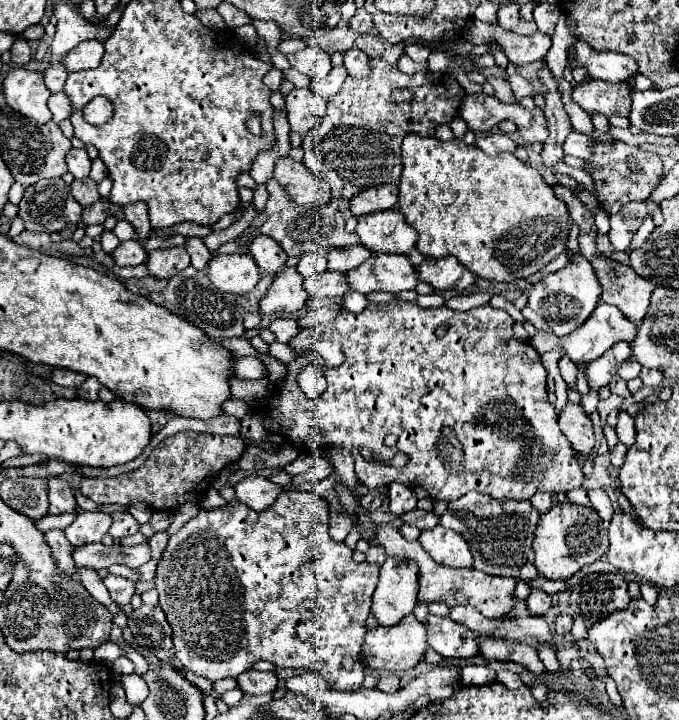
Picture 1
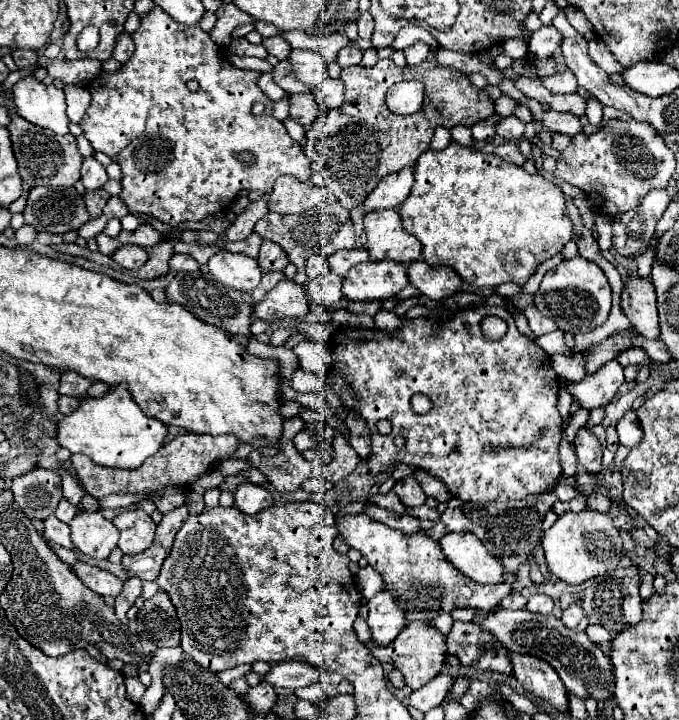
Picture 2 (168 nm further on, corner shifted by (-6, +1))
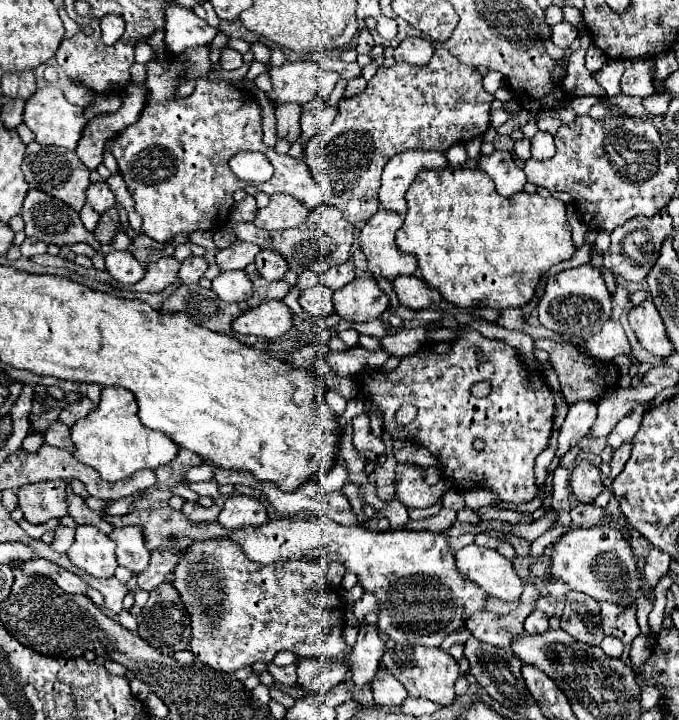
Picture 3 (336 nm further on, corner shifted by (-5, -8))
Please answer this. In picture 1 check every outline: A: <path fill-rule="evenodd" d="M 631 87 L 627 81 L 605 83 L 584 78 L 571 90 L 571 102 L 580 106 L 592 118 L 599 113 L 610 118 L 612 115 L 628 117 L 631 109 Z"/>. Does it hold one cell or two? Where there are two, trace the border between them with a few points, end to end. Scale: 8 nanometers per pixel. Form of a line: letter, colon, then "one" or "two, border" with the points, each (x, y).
A: one

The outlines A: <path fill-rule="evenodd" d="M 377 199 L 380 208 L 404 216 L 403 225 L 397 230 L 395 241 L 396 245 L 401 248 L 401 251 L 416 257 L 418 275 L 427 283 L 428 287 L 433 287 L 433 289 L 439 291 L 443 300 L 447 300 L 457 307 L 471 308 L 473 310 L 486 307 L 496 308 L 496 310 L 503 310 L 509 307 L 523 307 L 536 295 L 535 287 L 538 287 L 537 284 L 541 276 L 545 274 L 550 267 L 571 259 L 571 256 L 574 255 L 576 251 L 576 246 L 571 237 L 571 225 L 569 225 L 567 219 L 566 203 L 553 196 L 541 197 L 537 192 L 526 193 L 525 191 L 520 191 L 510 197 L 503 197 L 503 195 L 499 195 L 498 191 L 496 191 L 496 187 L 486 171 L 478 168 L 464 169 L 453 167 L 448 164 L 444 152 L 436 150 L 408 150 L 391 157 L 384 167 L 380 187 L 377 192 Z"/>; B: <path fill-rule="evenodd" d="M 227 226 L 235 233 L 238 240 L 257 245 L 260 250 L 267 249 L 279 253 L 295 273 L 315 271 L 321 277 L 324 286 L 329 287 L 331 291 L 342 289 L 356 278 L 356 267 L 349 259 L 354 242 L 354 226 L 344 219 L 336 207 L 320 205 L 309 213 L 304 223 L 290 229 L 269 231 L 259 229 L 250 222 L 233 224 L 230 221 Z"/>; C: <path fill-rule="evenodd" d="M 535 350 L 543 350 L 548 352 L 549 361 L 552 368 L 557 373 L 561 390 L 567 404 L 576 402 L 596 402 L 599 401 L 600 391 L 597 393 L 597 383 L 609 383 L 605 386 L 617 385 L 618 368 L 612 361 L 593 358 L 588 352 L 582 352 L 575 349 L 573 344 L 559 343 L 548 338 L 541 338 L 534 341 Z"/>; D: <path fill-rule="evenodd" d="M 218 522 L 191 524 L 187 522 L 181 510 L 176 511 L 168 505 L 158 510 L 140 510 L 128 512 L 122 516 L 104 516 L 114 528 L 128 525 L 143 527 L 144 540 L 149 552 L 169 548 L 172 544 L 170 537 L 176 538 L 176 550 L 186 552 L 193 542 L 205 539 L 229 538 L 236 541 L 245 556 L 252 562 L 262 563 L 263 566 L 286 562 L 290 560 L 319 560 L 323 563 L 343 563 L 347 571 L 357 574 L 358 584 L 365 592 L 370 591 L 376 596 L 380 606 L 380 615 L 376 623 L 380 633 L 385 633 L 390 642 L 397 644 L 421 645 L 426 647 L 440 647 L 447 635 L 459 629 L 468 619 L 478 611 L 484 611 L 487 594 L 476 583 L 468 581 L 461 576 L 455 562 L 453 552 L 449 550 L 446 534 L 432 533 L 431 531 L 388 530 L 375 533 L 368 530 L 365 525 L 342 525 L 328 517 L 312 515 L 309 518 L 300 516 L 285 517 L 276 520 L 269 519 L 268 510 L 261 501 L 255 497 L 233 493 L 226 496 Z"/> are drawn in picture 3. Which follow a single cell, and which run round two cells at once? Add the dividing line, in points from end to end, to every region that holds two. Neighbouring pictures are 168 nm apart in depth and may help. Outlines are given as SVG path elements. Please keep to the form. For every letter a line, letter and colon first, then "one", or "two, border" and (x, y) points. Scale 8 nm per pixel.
A: two, border (448, 164), (443, 167), (426, 166), (414, 177), (406, 190), (407, 209), (404, 216)
B: two, border (349, 260), (331, 266), (320, 276)
C: one
D: two, border (270, 520), (258, 526), (248, 525), (238, 528), (227, 528), (217, 522)

